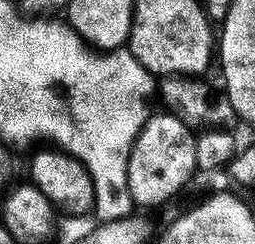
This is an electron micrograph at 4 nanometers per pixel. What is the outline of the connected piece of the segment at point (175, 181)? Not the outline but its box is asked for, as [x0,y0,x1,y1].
[128,111,198,206]

